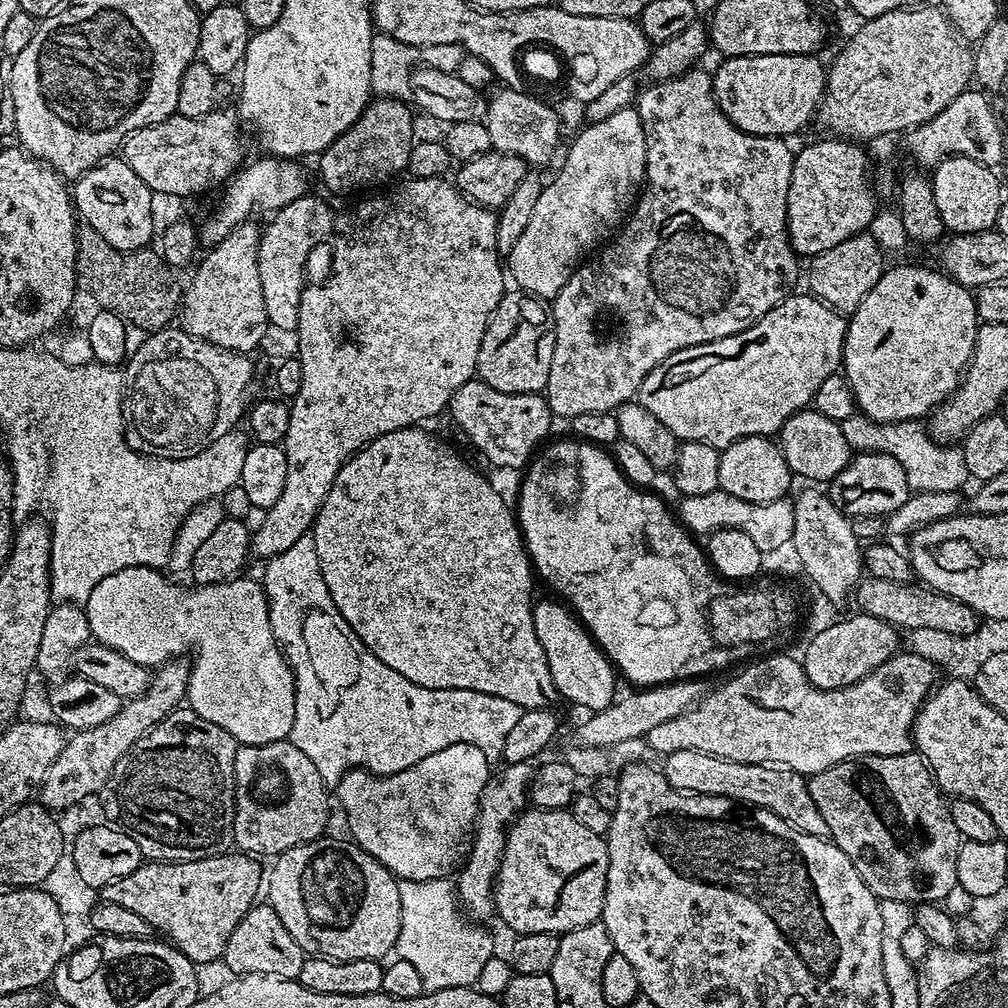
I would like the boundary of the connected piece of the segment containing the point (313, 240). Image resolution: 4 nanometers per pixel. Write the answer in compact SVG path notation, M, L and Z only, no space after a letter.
M306 194L286 206L282 206L271 217L268 225L263 225L258 246L258 278L262 278L262 298L266 302L266 318L273 329L280 332L295 333L298 326L298 312L302 306L302 294L306 287L304 275L308 272L308 259L312 251L334 232L334 211L320 196Z

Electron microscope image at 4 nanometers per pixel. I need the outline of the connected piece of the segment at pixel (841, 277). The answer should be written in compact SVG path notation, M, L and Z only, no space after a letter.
M860 232L856 236L846 238L846 242L838 242L831 250L822 250L822 254L811 257L806 268L806 280L811 295L823 300L841 314L851 314L860 305L862 298L874 290L878 278L886 270L884 252L878 241L868 232Z

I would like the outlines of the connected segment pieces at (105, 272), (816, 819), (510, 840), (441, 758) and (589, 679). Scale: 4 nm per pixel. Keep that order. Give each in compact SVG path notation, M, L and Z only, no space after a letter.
M81 225L76 234L76 281L77 287L84 293L88 292L96 306L101 311L116 313L133 327L138 326L144 332L161 330L169 327L177 317L182 304L182 296L179 289L172 288L174 282L170 278L171 269L165 263L161 253L151 247L139 248L136 251L115 250L106 238L98 234L88 225Z
M674 750L674 754L663 757L662 771L670 786L683 792L725 796L745 806L765 808L806 834L830 837L830 826L826 826L818 806L814 806L814 798L810 798L807 779L799 772L771 764L734 762L698 750Z
M529 807L520 813L515 820L512 821L508 837L504 843L504 857L500 860L500 869L496 871L496 882L494 885L494 912L506 927L512 931L512 934L542 934L543 932L555 932L563 934L570 930L578 930L582 926L590 926L600 920L602 914L602 906L606 898L606 870L608 869L608 842L605 837L594 834L594 830L590 830L586 826L582 826L582 822L578 822L578 818L574 818L571 811L562 808L534 808Z
M455 744L438 750L438 754L430 754L430 758L422 758L422 762L406 770L398 770L398 774L376 776L354 768L335 785L334 796L340 799L340 808L348 819L347 835L359 848L366 850L366 854L382 862L393 876L414 882L442 880L451 877L457 865L472 851L480 795L489 775L490 761L478 746Z
M537 599L532 609L538 642L542 642L542 650L546 650L550 662L550 678L554 678L554 686L565 701L568 699L580 708L588 708L589 713L600 712L618 695L618 673L571 607L559 599L551 599Z

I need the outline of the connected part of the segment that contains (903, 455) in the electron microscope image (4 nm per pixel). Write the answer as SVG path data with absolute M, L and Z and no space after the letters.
M857 414L839 421L846 442L854 450L861 452L885 452L893 456L906 470L909 489L917 493L926 491L961 491L964 483L969 483L968 467L964 449L941 442L932 435L920 420L903 420L883 424L870 417Z

